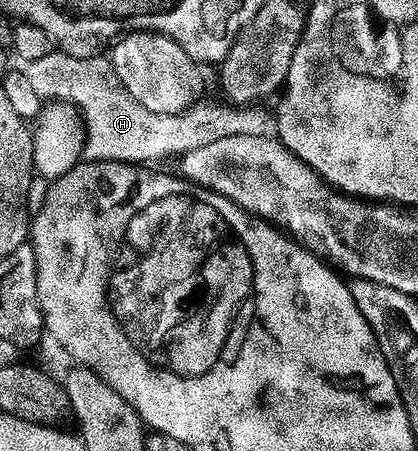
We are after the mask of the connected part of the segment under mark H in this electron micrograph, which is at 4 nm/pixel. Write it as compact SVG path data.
M51 52L43 56L42 59L34 60L27 63L26 73L30 80L34 92L38 92L38 96L42 100L57 100L60 102L71 102L80 112L80 117L84 119L84 158L94 162L130 162L133 164L156 164L159 158L166 158L170 154L183 156L192 149L202 148L203 145L210 144L210 140L222 140L222 136L266 136L267 138L276 137L276 116L271 109L263 110L260 104L233 104L231 101L224 102L207 102L201 100L195 103L189 110L184 110L181 114L155 114L146 108L142 108L142 104L138 104L138 100L134 100L134 96L130 96L130 92L126 92L126 88L118 80L118 76L114 72L111 61L107 57L93 56L90 58L75 58L69 54L61 54L59 52Z

